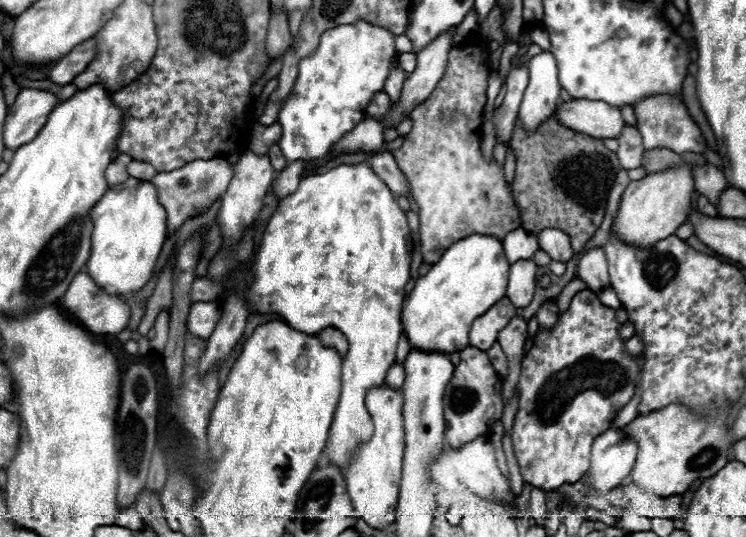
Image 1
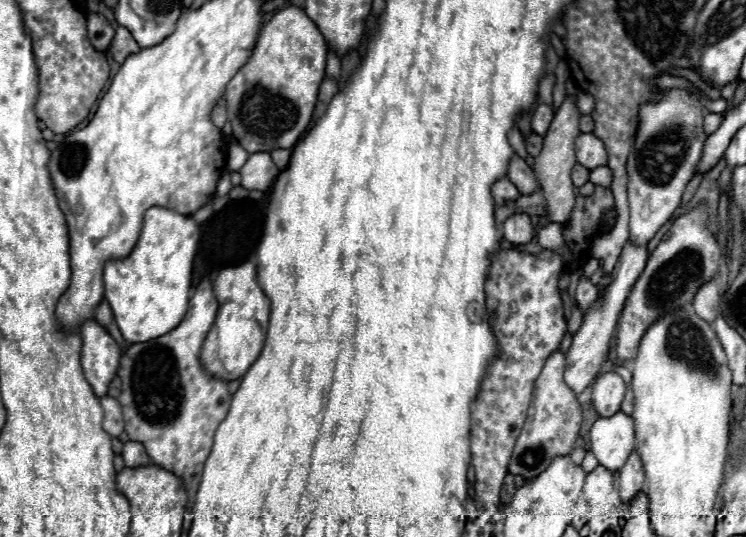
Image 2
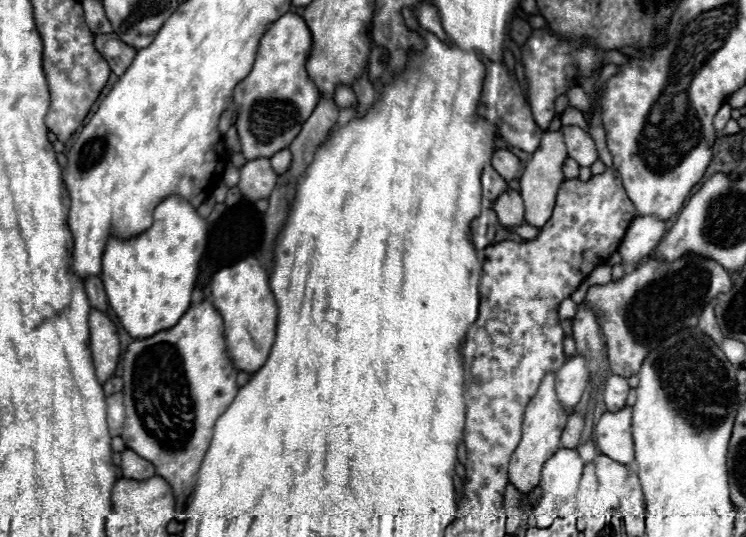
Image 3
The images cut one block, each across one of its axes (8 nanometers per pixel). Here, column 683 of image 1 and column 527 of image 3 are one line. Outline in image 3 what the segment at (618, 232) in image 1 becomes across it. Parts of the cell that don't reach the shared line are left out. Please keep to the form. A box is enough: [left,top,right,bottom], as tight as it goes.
[520,130,568,228]

